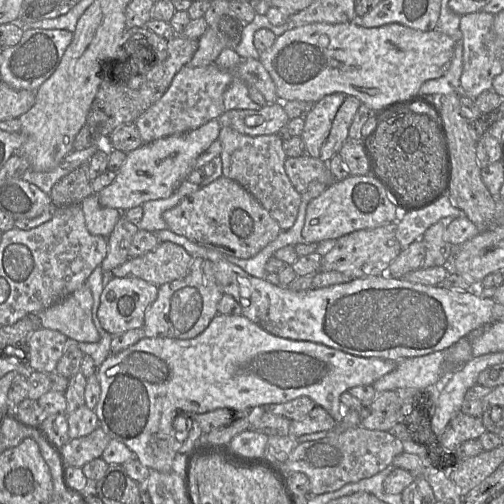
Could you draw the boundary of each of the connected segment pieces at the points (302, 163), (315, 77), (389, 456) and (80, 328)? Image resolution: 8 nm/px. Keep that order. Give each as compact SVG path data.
M307 154L287 157L284 167L292 185L300 194L307 190L311 182L320 182L328 186L336 181L327 162Z
M346 22L339 24L310 23L300 27L292 28L277 36L274 44L269 49L260 54L259 60L272 77L276 88L276 94L278 95L278 100L282 102L301 100L316 103L326 95L333 93L345 93L358 98L363 104L370 107L371 109L380 111L387 105L399 103L419 93L420 87L425 81L443 76L451 64L454 49L455 41L448 35L438 30L421 31L399 23L389 23L383 26L372 28L361 26L356 22Z
M357 426L329 432L322 439L298 443L282 464L287 472L301 472L308 477L310 496L333 492L349 483L372 477L392 465L393 459L404 452L402 441L389 431Z
M85 283L62 301L38 314L41 327L56 330L69 340L95 343L100 333L93 321L93 296Z

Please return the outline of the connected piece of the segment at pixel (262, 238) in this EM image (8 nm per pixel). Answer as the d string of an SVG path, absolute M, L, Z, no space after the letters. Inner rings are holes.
M221 177L186 196L162 215L167 228L207 249L249 259L275 240L282 231L268 211L240 184Z

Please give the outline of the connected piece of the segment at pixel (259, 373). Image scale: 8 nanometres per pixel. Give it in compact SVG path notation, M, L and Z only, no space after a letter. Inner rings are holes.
M217 314L209 326L195 338L143 338L117 354L110 354L96 371L101 392L94 412L99 427L111 439L125 444L142 465L150 470L181 475L182 455L174 452L181 446L174 423L176 416L192 416L222 408L240 412L307 396L339 423L349 414L347 406L341 403L340 396L352 387L372 385L393 371L397 362L360 357L311 341L281 338L243 315Z

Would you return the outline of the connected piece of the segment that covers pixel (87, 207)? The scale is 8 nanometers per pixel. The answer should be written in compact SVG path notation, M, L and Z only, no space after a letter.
M96 193L86 197L80 203L80 207L84 213L89 233L105 238L111 234L114 226L122 216L122 212L119 210L103 206Z

